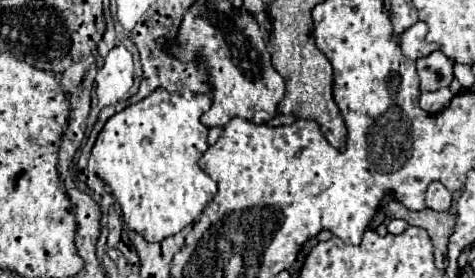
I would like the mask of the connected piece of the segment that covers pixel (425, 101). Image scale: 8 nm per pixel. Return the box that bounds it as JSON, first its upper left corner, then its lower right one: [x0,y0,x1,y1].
[419,88,453,114]

